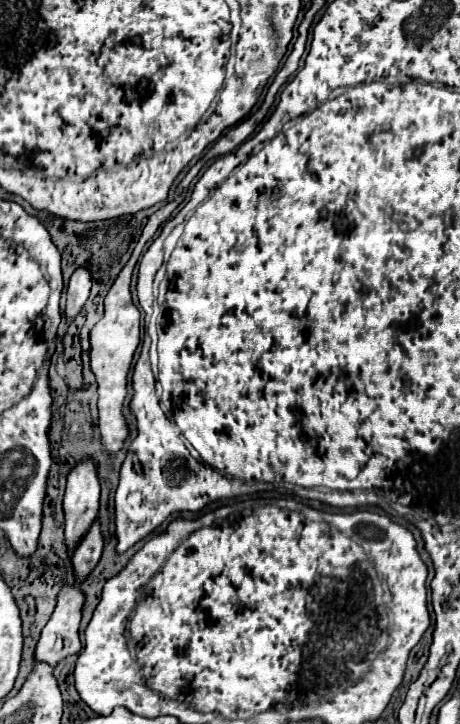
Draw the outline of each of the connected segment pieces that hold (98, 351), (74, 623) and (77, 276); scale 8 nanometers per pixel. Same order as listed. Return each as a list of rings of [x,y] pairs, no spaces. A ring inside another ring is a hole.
[[[182,200],[169,201],[148,219],[128,263],[118,273],[112,289],[108,291],[108,295],[104,299],[104,307],[106,307],[104,319],[90,333],[90,341],[92,341],[90,365],[92,365],[92,371],[94,371],[96,379],[98,379],[98,395],[100,395],[100,399],[98,399],[98,411],[100,411],[98,427],[100,427],[100,433],[102,433],[104,447],[110,453],[116,453],[122,447],[122,443],[124,443],[124,439],[128,435],[126,421],[122,417],[122,403],[124,403],[124,397],[126,397],[126,377],[128,377],[128,369],[130,369],[130,363],[132,363],[132,355],[134,355],[134,351],[136,351],[136,347],[140,343],[140,309],[134,305],[132,293],[130,293],[132,269],[134,269],[143,254],[148,241],[181,202]]]
[[[64,583],[56,597],[56,609],[42,629],[42,637],[36,645],[36,659],[56,665],[62,657],[80,651],[78,629],[82,621],[82,607],[84,607],[84,591],[80,583]]]
[[[80,265],[72,273],[70,283],[68,283],[68,291],[66,291],[68,301],[66,301],[66,311],[64,311],[66,317],[70,317],[70,319],[76,317],[76,313],[86,303],[90,289],[92,289],[92,271],[88,269],[88,265]]]

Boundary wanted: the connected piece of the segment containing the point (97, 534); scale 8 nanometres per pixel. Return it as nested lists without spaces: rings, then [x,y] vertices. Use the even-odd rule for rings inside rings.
[[[96,517],[92,527],[80,539],[80,543],[76,545],[74,555],[72,555],[72,563],[74,563],[74,571],[76,571],[76,581],[84,581],[90,575],[90,571],[100,561],[102,551],[104,551],[104,537],[102,537],[100,519]]]

